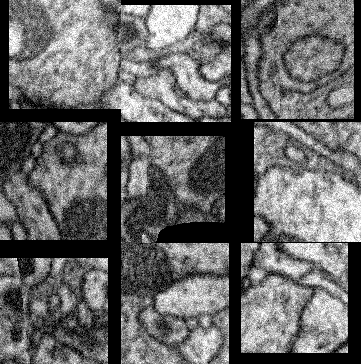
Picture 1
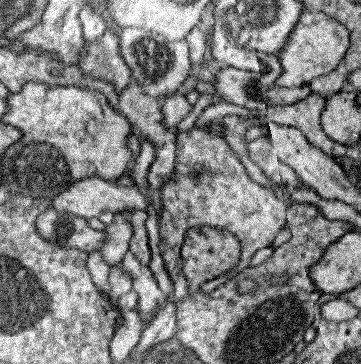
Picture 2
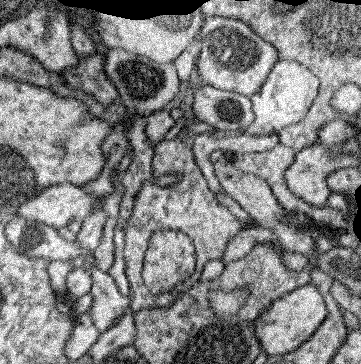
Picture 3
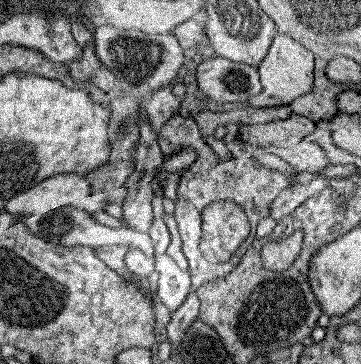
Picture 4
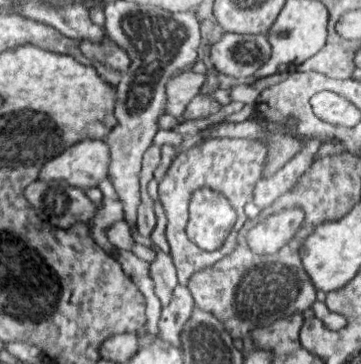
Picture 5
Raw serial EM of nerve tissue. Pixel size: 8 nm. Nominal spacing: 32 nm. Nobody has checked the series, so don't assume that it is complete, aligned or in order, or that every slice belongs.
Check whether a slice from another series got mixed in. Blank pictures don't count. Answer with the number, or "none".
none

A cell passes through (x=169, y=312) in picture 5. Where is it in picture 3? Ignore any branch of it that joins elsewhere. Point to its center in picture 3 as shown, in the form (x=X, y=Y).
(x=121, y=336)

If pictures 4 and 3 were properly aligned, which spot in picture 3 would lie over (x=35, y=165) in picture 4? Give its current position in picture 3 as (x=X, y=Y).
(x=29, y=173)

